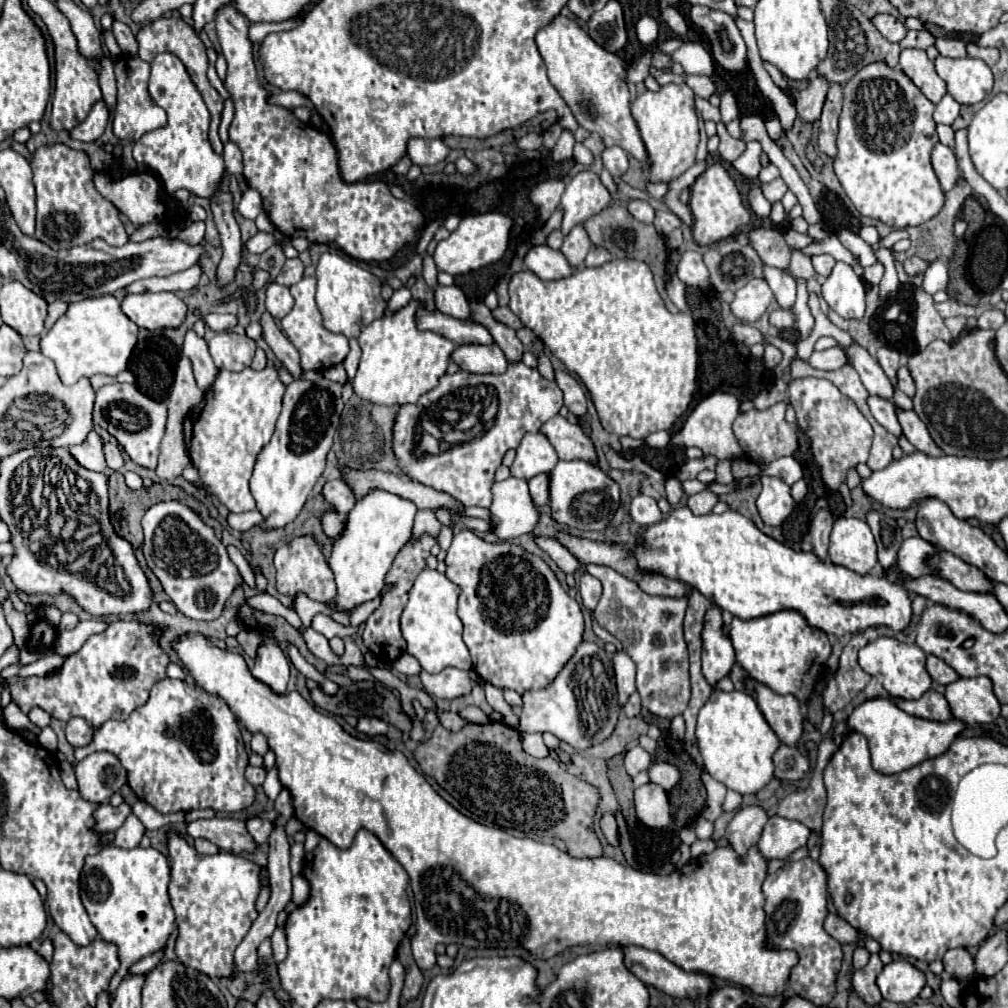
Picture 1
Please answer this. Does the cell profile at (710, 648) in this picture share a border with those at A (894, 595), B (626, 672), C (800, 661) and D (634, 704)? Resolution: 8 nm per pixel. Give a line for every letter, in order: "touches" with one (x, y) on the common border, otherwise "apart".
A: touches (719, 607)
B: apart
C: touches (732, 645)
D: apart

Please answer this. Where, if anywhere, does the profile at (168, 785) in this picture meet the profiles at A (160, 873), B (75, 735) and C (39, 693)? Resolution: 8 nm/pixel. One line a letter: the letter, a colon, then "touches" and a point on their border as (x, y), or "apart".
A: apart
B: touches (87, 744)
C: touches (135, 708)

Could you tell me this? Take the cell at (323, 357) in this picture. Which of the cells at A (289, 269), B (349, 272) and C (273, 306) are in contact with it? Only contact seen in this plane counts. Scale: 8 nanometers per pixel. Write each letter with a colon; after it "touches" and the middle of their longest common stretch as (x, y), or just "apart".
A: touches (297, 282)
B: touches (321, 312)
C: touches (292, 305)

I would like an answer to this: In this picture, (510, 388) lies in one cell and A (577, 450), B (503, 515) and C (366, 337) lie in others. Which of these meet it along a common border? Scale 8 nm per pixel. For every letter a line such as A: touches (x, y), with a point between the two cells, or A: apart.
A: touches (546, 420)
B: touches (491, 494)
C: touches (424, 393)

